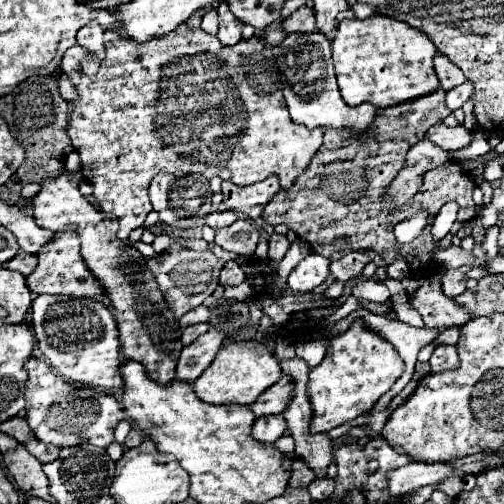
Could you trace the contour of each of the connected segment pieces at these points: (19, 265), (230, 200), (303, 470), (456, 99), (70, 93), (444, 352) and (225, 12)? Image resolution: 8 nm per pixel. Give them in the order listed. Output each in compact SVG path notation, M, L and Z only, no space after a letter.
M17 253L11 261L5 263L7 269L11 271L19 271L21 275L31 275L31 271L35 271L35 263L37 263L37 257L35 255L29 255L29 253Z
M275 175L267 177L265 181L239 187L231 181L223 181L223 203L227 209L247 215L249 219L257 221L263 215L265 205L273 199L273 195L279 191L279 179Z
M285 459L285 465L291 467L291 487L309 487L309 483L315 479L315 473L305 465L303 459Z
M465 81L463 85L459 85L459 87L455 87L455 89L451 89L449 93L447 93L447 97L445 97L445 103L447 103L447 107L449 107L449 111L457 111L457 109L461 109L463 107L463 103L469 99L469 95L473 93L473 83L469 83L469 81Z
M59 73L57 89L61 96L65 97L67 101L75 101L75 99L77 99L77 91L75 91L75 87L69 83L69 77L67 77L67 75L61 75L61 73Z
M439 345L439 347L433 351L433 357L431 357L429 363L431 363L431 371L435 371L435 373L455 369L455 367L459 367L457 349L455 349L453 345Z
M221 1L219 5L219 33L217 39L221 41L221 45L229 47L229 45L237 45L241 41L241 21L235 19L235 15L231 15L229 7L225 1Z

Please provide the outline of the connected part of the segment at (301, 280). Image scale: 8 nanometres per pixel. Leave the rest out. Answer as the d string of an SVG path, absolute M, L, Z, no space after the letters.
M309 253L289 275L287 285L293 291L313 291L329 277L329 259L319 253Z

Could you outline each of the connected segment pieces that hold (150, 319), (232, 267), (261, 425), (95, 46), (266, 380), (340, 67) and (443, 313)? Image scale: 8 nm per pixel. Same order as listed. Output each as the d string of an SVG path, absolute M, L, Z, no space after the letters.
M63 173L57 179L47 179L41 185L37 197L31 199L33 219L39 227L49 229L51 233L65 231L73 227L81 237L81 257L87 263L87 269L103 283L103 289L109 295L109 305L117 319L121 355L123 363L137 361L145 367L147 375L159 385L175 381L175 365L183 349L179 321L173 317L167 307L155 277L145 265L145 257L131 247L129 243L117 239L119 221L109 213L95 209L87 197L79 193L81 173Z
M229 261L223 269L221 269L221 275L219 275L219 285L223 287L229 287L229 285L239 285L243 283L247 277L243 273L243 269L235 263L235 261Z
M267 415L259 417L253 425L253 437L263 443L275 443L287 431L287 423L283 415Z
M91 21L83 29L79 29L79 33L77 33L77 45L87 49L89 53L93 53L99 61L103 61L103 55L105 55L103 29L99 27L97 21Z
M247 341L247 343L227 343L217 353L215 361L203 371L203 375L193 383L193 391L199 399L211 405L251 405L257 397L267 391L267 387L275 385L281 379L281 367L273 353L263 343Z
M383 15L363 21L345 19L333 39L333 63L341 97L351 107L371 103L385 109L429 95L441 87L433 69L435 53L437 47L425 33L397 19Z
M431 279L425 281L425 285L413 297L409 297L409 303L419 311L425 329L437 329L439 333L451 327L461 329L463 323L473 317L469 311L463 311L463 307L459 307L451 297L447 297L441 291L441 285Z

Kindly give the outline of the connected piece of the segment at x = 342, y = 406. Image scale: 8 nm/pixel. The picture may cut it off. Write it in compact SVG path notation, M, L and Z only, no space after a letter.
M355 321L347 333L331 339L325 359L309 373L307 395L313 409L311 433L327 433L337 425L371 411L379 397L401 377L403 367L405 365L391 343L369 331L363 321Z

